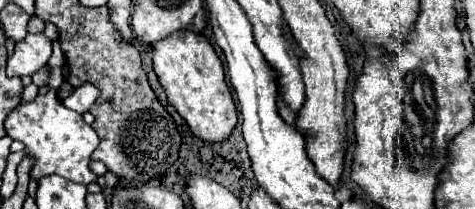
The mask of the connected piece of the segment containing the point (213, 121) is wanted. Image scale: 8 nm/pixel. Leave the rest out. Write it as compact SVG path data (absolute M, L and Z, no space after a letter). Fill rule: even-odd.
M175 31L153 47L153 69L165 89L167 101L185 119L191 133L207 143L225 141L237 125L237 109L225 83L225 69L213 45L199 33Z

